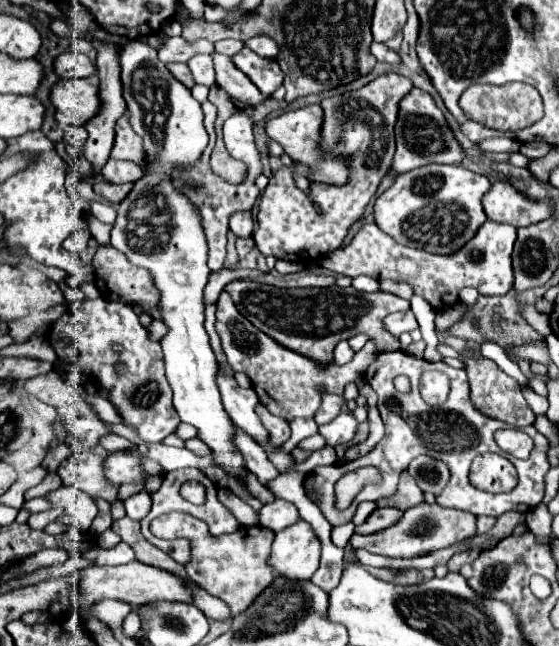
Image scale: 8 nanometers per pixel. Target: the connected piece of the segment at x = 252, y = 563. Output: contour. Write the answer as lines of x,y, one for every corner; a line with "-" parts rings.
166,513
154,519
152,533
162,539
190,539
190,561
184,565
186,575
204,591
222,599
230,607
232,615
242,613
246,607
250,607
254,595
260,595
264,587
268,587
274,579
274,569
268,565
274,533
262,525
240,527
230,535
214,537
208,533
206,523
202,523
200,519
194,519
192,515
184,513

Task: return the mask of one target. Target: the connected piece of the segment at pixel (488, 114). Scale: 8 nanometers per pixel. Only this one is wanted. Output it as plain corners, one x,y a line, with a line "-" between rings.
506,83
506,85
472,85
462,93
460,107
474,121
484,123
490,129
524,129
542,117
542,98
538,91
526,83

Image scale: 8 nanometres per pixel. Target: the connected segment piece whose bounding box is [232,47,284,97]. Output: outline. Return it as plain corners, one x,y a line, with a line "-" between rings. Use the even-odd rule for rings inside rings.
244,47
240,53
232,57
232,63
250,77
250,81
266,95
270,97
284,81
284,73
276,59
266,59
260,55
254,55
248,47

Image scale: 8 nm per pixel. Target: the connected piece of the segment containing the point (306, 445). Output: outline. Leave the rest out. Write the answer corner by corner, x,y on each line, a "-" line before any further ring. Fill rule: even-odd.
312,435
312,437
306,437
306,439
302,439
300,443
298,443
298,447
300,449
308,449
308,451
316,451
316,449
322,449
326,445
326,441
322,439
322,435

